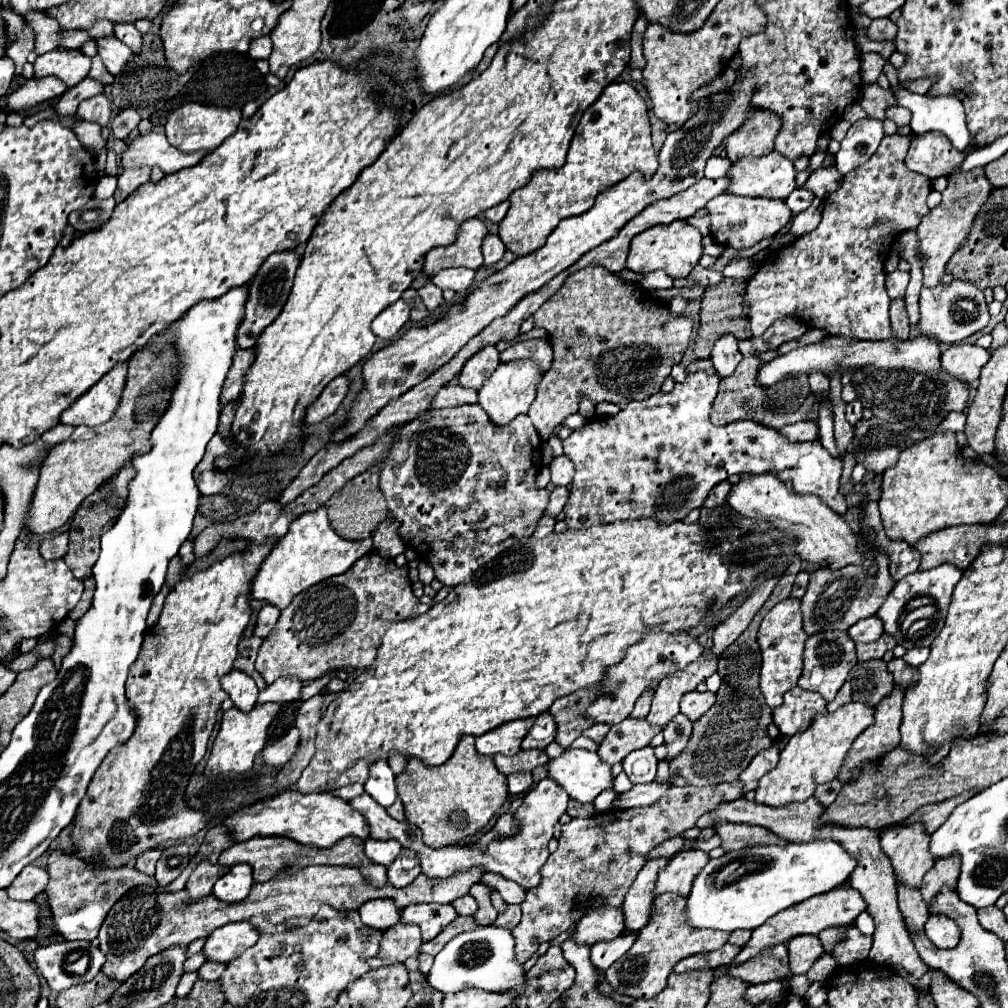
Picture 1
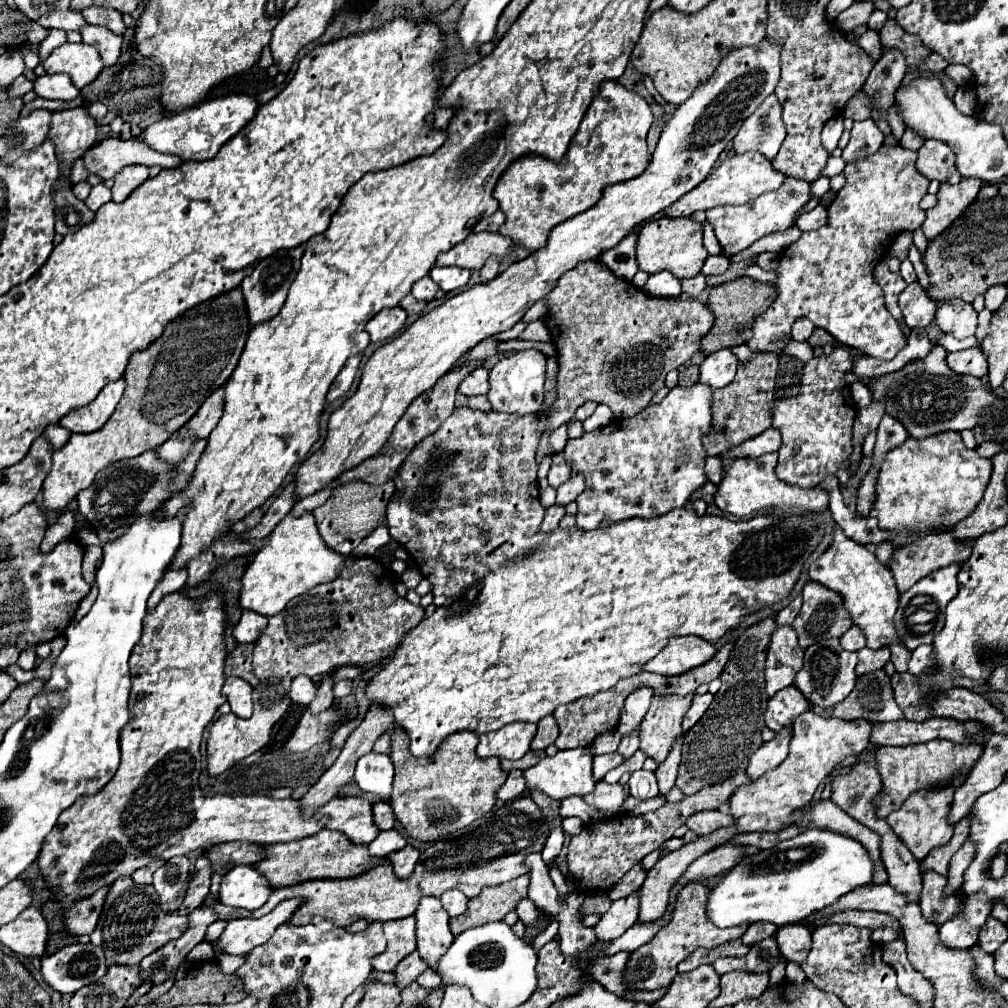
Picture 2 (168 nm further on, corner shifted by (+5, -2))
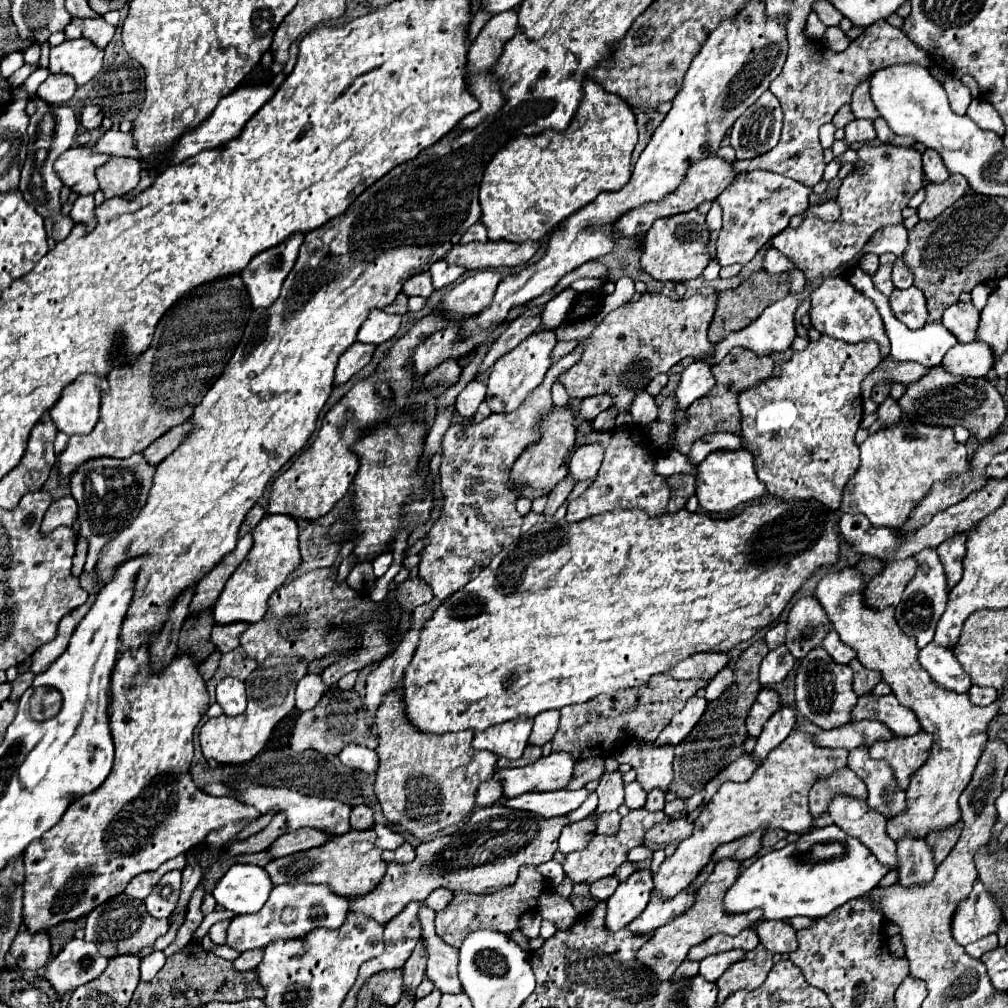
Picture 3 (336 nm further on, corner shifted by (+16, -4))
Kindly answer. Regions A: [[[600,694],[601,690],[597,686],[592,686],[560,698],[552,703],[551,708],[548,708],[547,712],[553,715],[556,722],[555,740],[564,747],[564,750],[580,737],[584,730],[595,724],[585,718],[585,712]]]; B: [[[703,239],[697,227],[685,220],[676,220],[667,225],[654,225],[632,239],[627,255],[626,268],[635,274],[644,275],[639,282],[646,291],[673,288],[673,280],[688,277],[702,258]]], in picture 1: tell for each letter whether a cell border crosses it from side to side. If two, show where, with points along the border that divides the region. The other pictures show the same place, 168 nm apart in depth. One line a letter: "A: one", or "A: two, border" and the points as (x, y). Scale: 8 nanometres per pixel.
A: one
B: two, border (643, 274), (651, 270), (661, 269), (673, 279)

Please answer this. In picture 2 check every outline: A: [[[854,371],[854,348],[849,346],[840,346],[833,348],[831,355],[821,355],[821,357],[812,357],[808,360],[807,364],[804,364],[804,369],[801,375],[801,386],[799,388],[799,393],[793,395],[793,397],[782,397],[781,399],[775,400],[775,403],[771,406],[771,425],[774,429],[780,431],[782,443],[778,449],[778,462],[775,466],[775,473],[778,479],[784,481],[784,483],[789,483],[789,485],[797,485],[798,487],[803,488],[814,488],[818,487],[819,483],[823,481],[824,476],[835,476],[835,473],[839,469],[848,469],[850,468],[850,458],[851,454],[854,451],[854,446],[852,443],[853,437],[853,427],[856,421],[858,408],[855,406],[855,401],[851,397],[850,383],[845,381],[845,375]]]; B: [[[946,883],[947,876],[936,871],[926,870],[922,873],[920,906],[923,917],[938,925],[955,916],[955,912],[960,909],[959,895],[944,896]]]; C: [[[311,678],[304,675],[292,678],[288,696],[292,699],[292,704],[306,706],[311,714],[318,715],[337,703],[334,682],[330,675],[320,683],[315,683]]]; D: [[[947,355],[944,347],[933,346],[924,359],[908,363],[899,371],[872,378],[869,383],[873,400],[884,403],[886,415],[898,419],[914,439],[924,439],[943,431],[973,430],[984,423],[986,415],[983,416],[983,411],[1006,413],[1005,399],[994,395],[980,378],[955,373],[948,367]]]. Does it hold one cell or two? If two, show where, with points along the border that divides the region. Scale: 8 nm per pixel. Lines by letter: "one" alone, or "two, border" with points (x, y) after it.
A: one
B: one
C: two, border (318, 683), (315, 696), (306, 706)
D: one

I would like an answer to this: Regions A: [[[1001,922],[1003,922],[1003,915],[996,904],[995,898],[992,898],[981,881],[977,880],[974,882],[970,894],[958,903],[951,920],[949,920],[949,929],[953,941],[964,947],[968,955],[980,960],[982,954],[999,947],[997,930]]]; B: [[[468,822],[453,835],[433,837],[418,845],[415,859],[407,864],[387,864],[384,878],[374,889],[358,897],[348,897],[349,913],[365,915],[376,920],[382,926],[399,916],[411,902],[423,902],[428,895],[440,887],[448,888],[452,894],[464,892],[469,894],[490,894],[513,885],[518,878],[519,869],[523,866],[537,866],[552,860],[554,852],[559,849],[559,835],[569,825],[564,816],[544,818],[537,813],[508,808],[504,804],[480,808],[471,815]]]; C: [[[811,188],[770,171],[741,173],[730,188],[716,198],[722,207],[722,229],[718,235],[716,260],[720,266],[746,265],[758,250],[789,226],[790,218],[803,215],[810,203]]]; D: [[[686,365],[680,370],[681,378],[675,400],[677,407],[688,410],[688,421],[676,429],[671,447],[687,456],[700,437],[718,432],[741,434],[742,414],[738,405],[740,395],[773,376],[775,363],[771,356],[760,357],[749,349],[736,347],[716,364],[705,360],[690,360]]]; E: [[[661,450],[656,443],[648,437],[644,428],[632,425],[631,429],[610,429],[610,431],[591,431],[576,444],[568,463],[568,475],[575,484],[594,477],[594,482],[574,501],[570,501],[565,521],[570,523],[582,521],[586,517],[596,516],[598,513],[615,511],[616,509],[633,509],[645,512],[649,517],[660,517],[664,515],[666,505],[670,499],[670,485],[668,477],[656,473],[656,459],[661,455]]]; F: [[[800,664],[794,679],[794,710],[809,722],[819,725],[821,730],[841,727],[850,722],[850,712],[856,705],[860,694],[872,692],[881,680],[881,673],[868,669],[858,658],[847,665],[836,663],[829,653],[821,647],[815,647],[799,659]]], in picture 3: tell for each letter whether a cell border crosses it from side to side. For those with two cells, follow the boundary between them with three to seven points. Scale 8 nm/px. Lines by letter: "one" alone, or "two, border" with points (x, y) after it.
A: two, border (996, 934), (994, 932), (986, 934), (969, 942), (964, 947)
B: one
C: one
D: two, border (713, 364), (711, 373), (716, 381), (715, 385), (705, 394), (696, 398), (686, 408)
E: two, border (576, 447), (597, 443), (604, 450), (600, 466), (594, 478)
F: two, border (847, 663), (852, 672), (852, 688), (859, 695)

